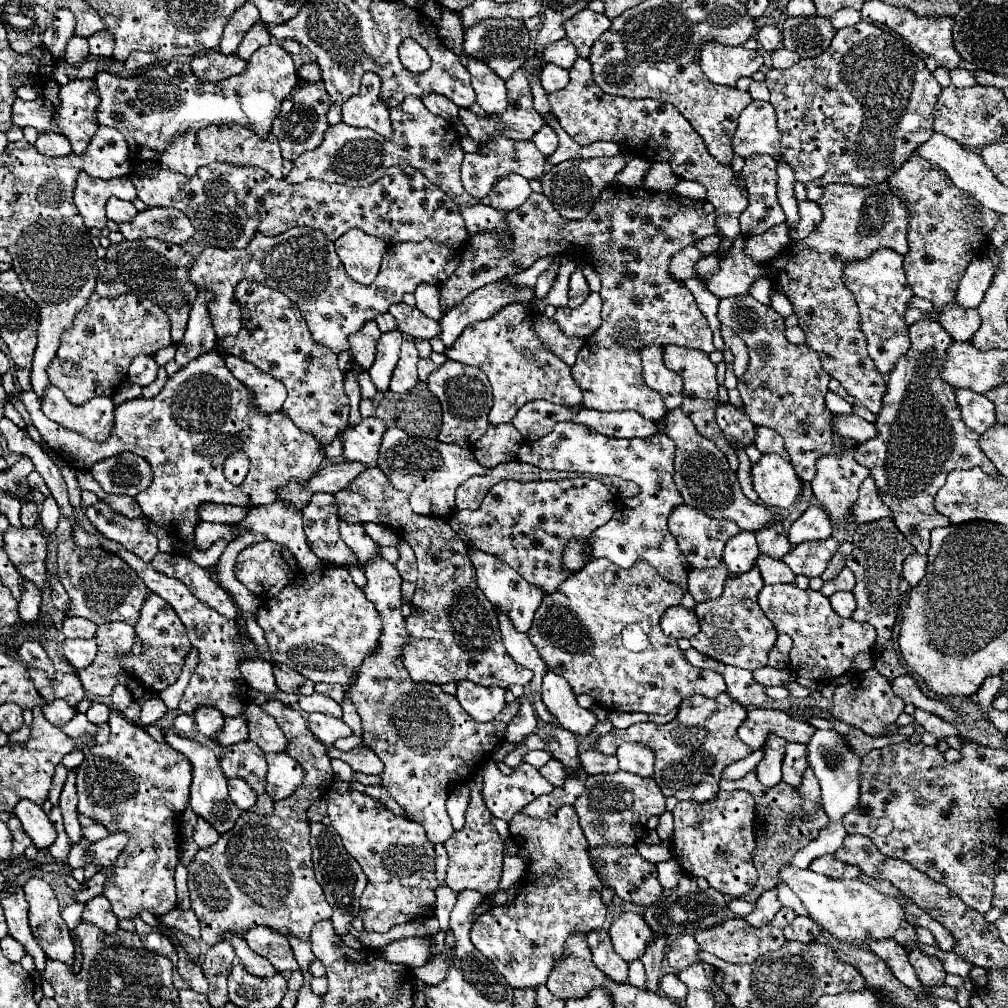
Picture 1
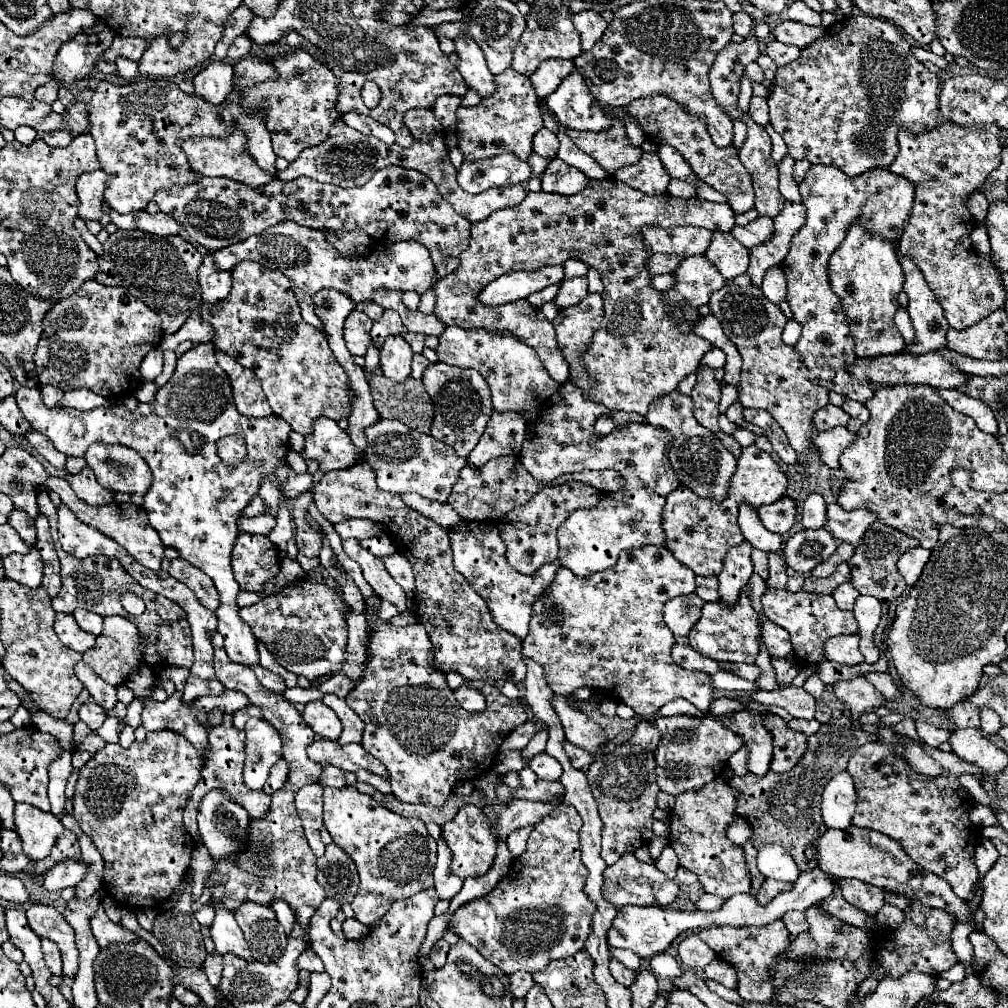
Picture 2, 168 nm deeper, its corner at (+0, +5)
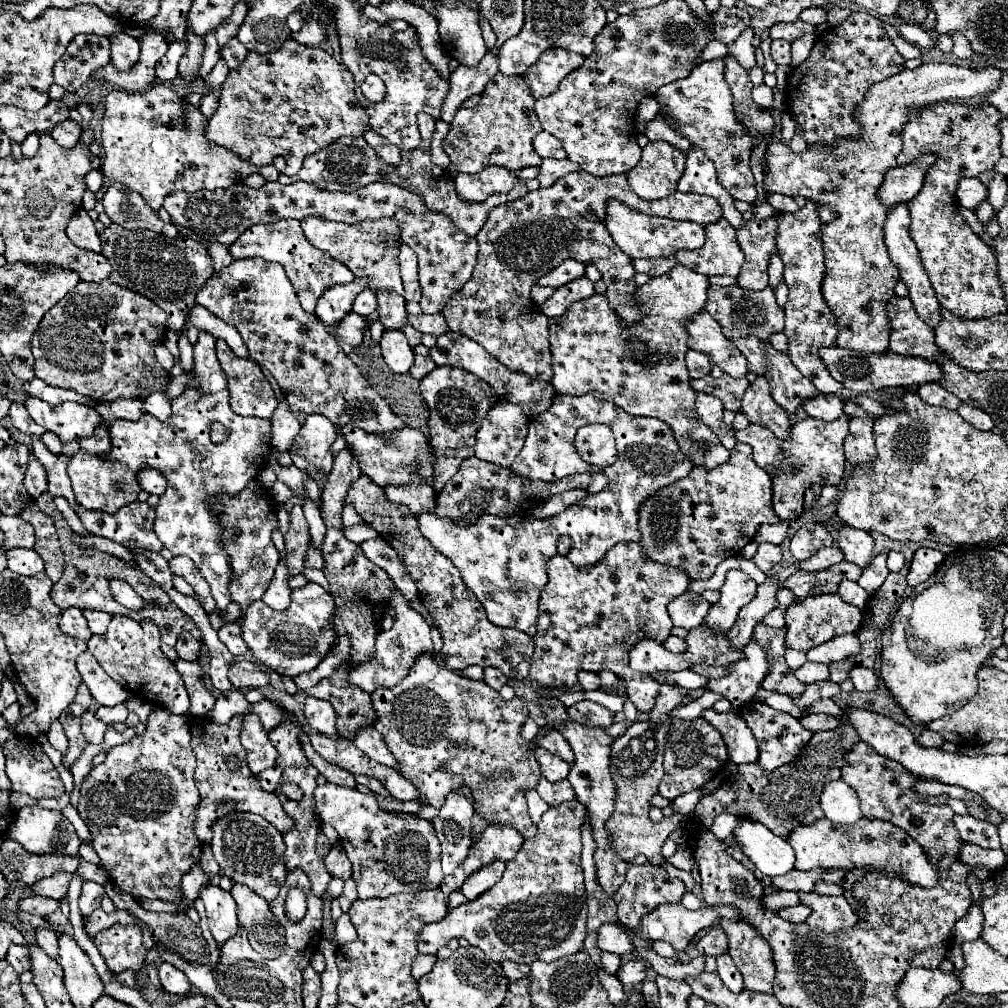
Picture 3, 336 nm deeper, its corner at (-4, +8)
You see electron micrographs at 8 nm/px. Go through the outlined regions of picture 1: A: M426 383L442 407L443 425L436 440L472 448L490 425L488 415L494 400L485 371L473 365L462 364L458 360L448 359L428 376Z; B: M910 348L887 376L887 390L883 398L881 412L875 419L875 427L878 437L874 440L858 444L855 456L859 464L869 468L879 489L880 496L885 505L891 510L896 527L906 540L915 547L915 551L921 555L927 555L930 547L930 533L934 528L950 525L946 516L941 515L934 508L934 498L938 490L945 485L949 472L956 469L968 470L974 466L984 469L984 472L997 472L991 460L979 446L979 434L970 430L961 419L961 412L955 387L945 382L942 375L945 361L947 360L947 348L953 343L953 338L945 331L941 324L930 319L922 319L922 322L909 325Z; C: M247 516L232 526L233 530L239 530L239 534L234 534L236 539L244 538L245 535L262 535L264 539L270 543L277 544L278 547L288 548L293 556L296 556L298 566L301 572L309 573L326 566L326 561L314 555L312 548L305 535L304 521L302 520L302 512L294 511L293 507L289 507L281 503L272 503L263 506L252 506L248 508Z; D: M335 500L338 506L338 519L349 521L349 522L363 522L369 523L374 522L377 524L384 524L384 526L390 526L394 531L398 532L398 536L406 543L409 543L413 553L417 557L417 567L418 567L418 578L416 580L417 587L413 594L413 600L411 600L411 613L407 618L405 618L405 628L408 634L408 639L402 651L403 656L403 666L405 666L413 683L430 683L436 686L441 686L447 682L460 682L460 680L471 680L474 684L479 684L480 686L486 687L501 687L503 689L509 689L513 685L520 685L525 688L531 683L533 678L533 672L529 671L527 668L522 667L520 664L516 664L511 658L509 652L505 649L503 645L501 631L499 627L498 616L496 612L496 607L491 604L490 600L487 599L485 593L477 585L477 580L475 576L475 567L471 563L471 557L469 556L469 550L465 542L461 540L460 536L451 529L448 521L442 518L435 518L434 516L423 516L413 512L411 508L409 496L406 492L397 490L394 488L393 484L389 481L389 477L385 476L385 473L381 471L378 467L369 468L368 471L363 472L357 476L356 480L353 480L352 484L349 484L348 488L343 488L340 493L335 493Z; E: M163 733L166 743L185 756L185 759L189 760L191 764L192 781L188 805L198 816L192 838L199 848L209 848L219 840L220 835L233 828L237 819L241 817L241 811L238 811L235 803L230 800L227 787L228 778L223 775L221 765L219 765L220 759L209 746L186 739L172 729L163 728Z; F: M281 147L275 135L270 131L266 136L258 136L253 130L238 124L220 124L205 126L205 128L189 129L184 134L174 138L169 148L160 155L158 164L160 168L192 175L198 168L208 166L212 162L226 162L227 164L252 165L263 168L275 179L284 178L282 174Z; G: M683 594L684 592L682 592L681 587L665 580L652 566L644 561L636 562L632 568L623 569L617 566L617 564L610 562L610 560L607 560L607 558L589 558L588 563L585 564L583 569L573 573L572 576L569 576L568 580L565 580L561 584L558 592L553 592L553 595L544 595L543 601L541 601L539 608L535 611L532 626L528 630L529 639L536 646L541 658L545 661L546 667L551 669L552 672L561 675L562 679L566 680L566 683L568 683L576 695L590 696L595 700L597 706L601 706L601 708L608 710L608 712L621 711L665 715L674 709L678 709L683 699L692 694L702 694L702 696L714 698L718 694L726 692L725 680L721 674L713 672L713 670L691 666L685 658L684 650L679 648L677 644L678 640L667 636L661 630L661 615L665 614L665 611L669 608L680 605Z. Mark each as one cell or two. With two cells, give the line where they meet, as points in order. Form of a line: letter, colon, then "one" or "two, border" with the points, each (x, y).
A: one
B: one
C: one
D: one
E: two, border (198, 817), (202, 817), (220, 834)
F: one
G: one

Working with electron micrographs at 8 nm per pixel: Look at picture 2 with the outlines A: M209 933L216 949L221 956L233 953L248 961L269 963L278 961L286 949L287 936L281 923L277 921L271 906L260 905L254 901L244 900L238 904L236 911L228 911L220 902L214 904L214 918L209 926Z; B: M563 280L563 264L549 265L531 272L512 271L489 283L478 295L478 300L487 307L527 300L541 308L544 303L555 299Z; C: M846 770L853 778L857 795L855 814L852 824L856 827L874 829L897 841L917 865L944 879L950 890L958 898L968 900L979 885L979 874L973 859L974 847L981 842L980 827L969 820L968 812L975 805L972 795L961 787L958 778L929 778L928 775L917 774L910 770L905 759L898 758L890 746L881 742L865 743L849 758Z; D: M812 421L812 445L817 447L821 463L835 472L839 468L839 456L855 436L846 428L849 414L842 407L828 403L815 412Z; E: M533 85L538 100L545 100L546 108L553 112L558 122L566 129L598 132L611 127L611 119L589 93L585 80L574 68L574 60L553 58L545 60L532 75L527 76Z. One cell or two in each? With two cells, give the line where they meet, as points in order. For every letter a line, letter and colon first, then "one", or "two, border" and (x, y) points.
A: two, border (234, 912), (233, 918), (248, 944), (248, 949), (253, 959)
B: two, border (559, 285), (550, 284), (539, 291), (531, 293), (526, 299)
C: one
D: two, border (845, 426), (837, 425), (826, 430), (814, 428)
E: two, border (575, 69), (558, 85), (543, 99)

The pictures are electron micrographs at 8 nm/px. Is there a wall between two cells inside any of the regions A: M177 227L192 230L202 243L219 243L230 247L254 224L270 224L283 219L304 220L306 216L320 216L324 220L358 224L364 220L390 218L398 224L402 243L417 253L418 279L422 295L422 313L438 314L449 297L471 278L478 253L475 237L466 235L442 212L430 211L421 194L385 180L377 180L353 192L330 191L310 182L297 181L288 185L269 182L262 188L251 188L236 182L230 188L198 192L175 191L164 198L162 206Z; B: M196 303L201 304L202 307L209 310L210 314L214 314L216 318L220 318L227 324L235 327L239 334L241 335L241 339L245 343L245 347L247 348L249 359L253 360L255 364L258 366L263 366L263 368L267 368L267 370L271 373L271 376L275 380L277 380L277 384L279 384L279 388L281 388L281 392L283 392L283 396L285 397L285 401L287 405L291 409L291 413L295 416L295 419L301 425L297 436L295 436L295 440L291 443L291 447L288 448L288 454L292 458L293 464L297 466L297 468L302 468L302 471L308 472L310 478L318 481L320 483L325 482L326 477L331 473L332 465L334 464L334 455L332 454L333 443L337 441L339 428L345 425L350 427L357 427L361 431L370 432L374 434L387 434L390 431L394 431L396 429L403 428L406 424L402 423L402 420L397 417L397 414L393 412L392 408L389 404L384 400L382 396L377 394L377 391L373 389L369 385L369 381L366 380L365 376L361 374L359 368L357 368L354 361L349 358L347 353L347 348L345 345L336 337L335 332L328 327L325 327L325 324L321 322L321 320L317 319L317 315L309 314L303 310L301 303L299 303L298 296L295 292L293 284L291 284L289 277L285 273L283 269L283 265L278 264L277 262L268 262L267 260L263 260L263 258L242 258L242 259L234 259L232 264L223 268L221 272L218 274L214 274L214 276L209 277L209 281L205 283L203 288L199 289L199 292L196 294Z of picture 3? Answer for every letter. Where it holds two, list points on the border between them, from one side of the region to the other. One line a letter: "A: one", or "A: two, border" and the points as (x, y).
A: one
B: two, border (302, 425), (311, 413), (320, 413), (325, 415), (338, 428)

